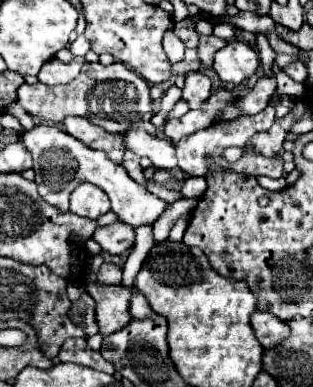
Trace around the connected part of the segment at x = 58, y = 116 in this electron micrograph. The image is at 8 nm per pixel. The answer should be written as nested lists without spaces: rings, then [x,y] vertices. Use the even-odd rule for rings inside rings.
[[[84,63],[80,75],[68,85],[48,87],[44,83],[36,85],[24,83],[18,89],[18,103],[24,107],[28,115],[40,117],[46,123],[58,125],[62,123],[64,117],[78,115],[106,131],[116,131],[116,133],[130,129],[134,123],[142,119],[144,113],[152,111],[148,83],[138,73],[130,71],[124,63],[114,63],[108,67],[100,63]]]

